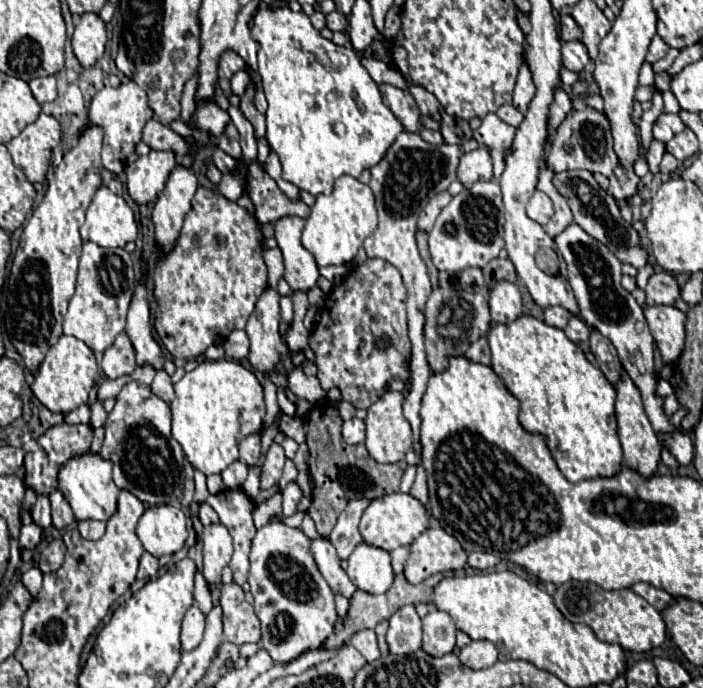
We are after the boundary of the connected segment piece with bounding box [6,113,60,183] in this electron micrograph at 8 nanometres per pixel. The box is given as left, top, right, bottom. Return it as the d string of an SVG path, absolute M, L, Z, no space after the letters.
M40 113L40 117L30 123L18 137L14 137L10 143L6 143L14 165L24 171L30 183L44 181L48 165L50 165L50 155L52 147L60 143L60 123L46 115Z

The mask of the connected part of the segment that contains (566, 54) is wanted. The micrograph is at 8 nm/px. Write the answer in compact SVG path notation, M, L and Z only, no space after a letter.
M562 41L562 65L566 69L580 73L588 61L588 49L582 41Z

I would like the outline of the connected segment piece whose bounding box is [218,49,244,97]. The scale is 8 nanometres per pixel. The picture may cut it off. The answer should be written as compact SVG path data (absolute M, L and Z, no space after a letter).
M224 51L220 55L220 63L218 63L218 81L220 81L220 87L224 91L226 97L230 97L230 79L236 71L240 71L244 67L244 61L238 53L234 51Z

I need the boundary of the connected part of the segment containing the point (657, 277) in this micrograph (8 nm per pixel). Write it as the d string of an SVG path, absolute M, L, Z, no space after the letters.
M658 271L648 279L646 305L676 305L680 299L680 287L672 273Z

